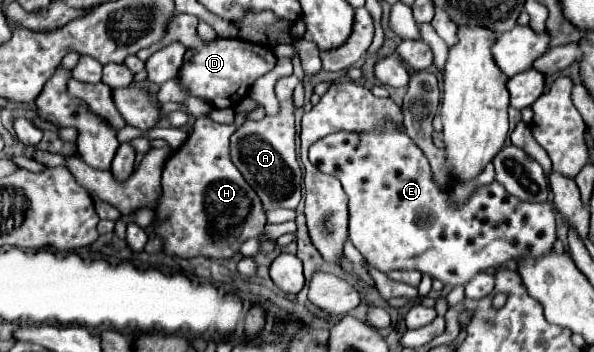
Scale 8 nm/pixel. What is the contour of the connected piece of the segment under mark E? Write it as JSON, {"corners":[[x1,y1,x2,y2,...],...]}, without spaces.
{"corners":[[386,119,382,129,372,129,372,131,364,131,364,133,338,131,338,133,332,133,332,135,316,141,310,147,310,161,322,173,328,173,328,175,334,175,334,177,340,179,340,183,342,183,342,187,344,187,344,191,346,191,346,195,350,199,350,203,348,203,348,209,350,209,350,241,364,255,366,263,370,267,382,271,382,273,388,273,388,271,394,271,394,269,400,269,400,271,420,271,420,273,430,275,432,279,442,281,444,285,456,287,456,285,466,285,474,275,484,273,486,269,500,269,500,267,504,267,510,261,524,259,526,255,530,255,530,257,542,257,542,255,546,255,546,253,550,253,554,249,554,243,556,243,556,221,554,221,554,207,548,201,542,201,542,205,528,203,528,201,518,201,518,197,506,193,506,189,502,189,502,185,498,185,498,181,494,181,490,185,478,187,472,195,468,195,468,199,462,205,454,205,454,201,450,199,450,193,440,189,440,185,434,181,432,169,430,169,430,163,428,163,426,155,420,151,420,147,414,145,414,141,406,135,406,131,400,129,390,119]]}

